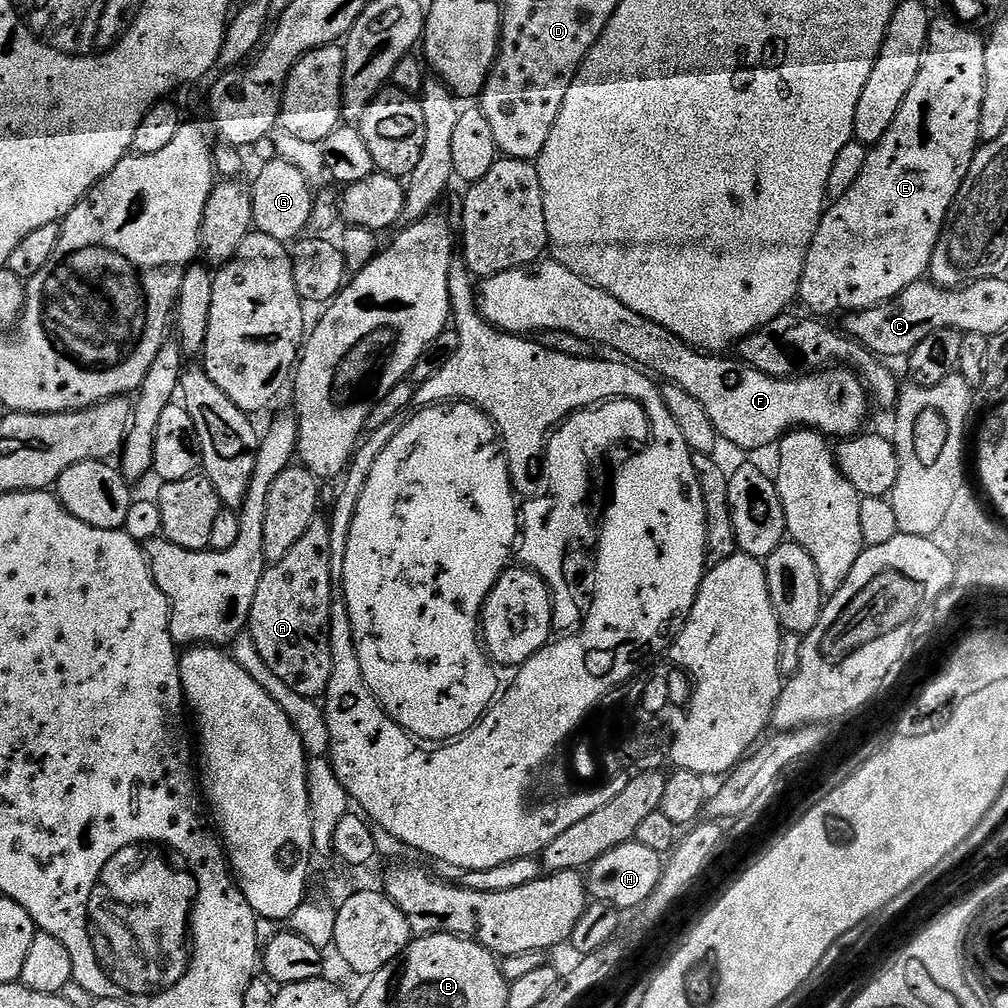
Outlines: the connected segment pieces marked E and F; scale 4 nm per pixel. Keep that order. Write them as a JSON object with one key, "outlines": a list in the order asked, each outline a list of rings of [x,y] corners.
{"outlines":[[[[937,15],[933,19],[918,78],[914,78],[906,102],[902,102],[894,122],[890,122],[890,130],[882,134],[877,144],[871,145],[858,182],[842,198],[832,200],[820,219],[814,242],[806,254],[798,297],[799,303],[804,303],[809,308],[805,309],[817,317],[839,317],[884,304],[911,284],[921,283],[932,267],[932,255],[940,231],[948,221],[948,211],[982,143],[980,119],[982,98],[986,94],[985,37],[971,32],[967,23],[949,16]]],[[[537,262],[527,268],[515,268],[487,277],[481,283],[484,285],[479,285],[480,314],[493,328],[509,334],[565,332],[588,340],[601,349],[609,348],[610,351],[617,352],[612,354],[623,358],[627,363],[641,370],[651,370],[661,381],[678,386],[686,390],[686,394],[698,398],[706,414],[710,414],[710,422],[714,422],[717,437],[721,441],[729,440],[736,448],[768,448],[771,444],[773,447],[779,445],[780,439],[793,430],[815,430],[828,438],[849,438],[855,437],[864,428],[862,426],[868,420],[870,397],[863,380],[851,368],[829,366],[821,371],[801,374],[787,380],[762,374],[739,359],[724,360],[728,358],[720,354],[705,354],[692,348],[670,334],[670,330],[658,326],[658,322],[650,322],[650,318],[634,314],[630,306],[622,306],[618,298],[614,298],[597,284],[589,284],[586,278],[574,274],[566,266],[555,262],[544,263]]]]}

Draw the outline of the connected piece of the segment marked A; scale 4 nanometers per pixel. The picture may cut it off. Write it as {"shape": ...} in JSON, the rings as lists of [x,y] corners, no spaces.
{"shape":[[[317,518],[314,522],[310,522],[309,529],[306,534],[302,534],[302,538],[298,538],[298,543],[286,554],[286,558],[282,558],[282,562],[277,564],[268,564],[262,574],[262,582],[258,582],[258,594],[254,594],[254,606],[250,606],[250,614],[248,615],[247,635],[252,636],[254,646],[258,648],[258,653],[262,656],[266,666],[270,668],[271,673],[275,675],[283,683],[290,686],[295,693],[310,700],[316,700],[323,697],[326,686],[330,682],[330,670],[332,669],[332,655],[330,654],[330,618],[332,617],[332,575],[330,574],[330,530],[331,523],[327,519]]]}

